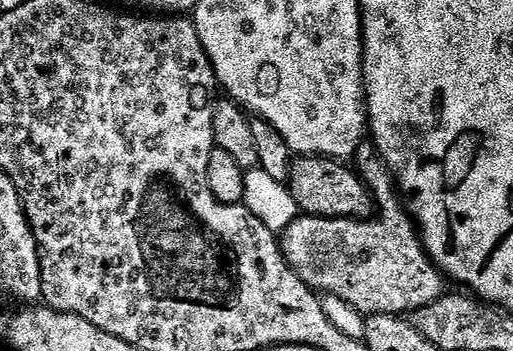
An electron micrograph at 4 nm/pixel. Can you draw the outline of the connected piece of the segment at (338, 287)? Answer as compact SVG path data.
M362 143L357 148L356 161L357 178L365 185L372 198L375 215L368 219L298 215L285 228L285 232L280 234L281 253L285 262L295 271L295 275L299 275L299 279L303 279L303 283L307 283L318 295L343 299L343 303L355 307L355 311L365 314L366 317L411 315L419 307L427 307L427 303L435 303L446 296L446 278L425 252L419 230L413 218L409 216L409 210L403 204L401 194L397 192L393 175L384 159L377 153L377 148L371 143Z

